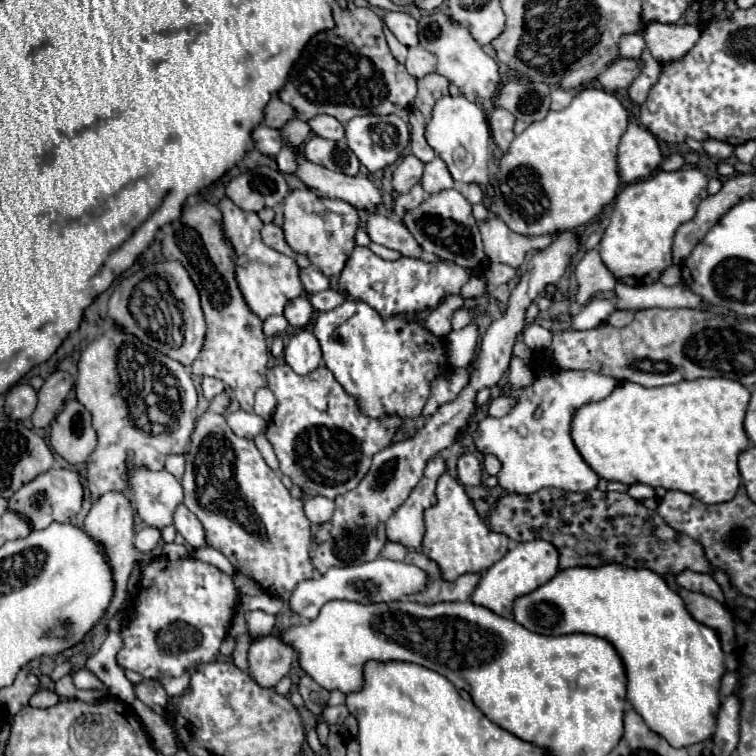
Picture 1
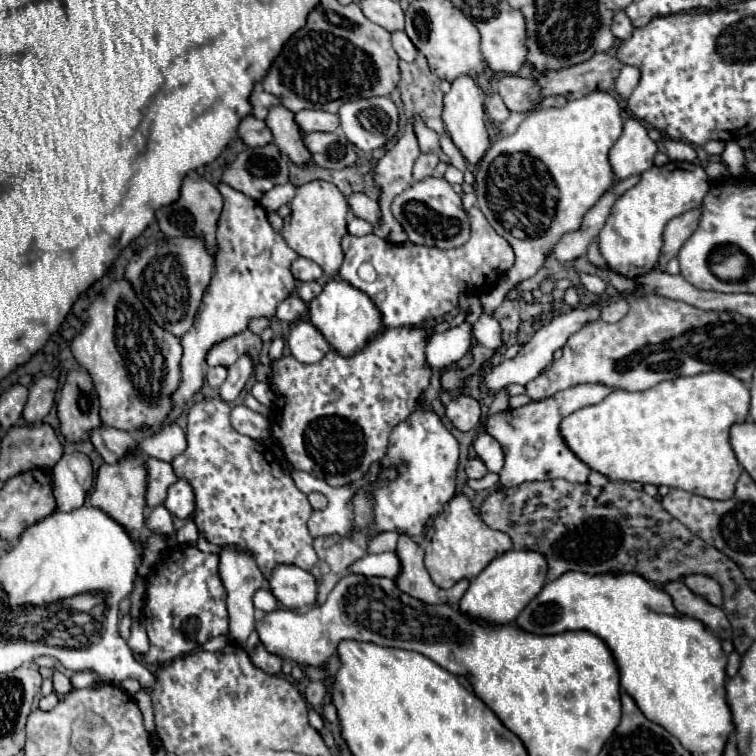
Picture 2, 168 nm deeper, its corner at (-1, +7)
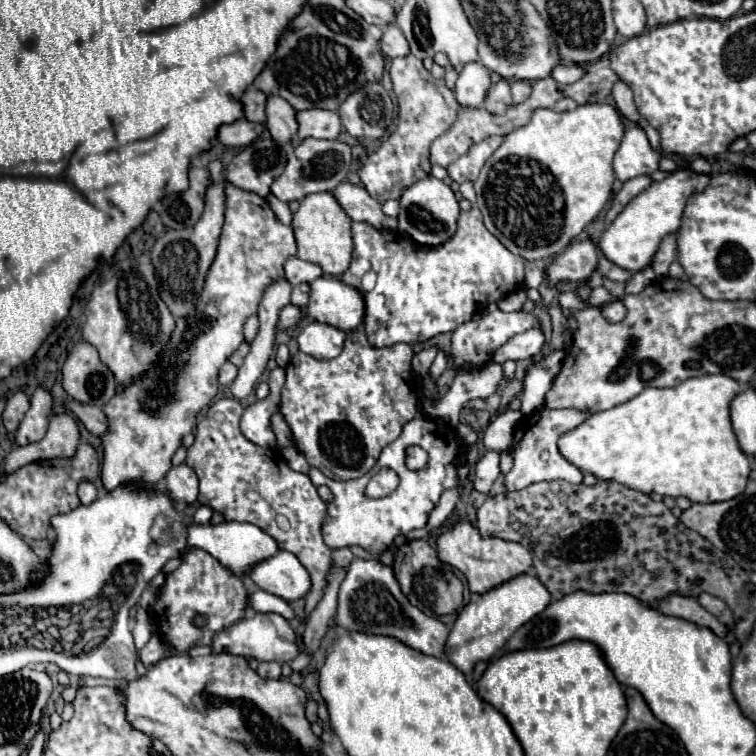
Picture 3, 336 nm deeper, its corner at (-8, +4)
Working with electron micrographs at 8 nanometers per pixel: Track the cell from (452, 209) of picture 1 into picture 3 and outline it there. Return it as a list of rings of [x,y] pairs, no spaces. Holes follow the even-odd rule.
[[[426,176],[416,182],[404,196],[400,198],[400,216],[398,216],[398,232],[410,236],[422,246],[440,246],[456,234],[460,216],[460,204],[450,186],[434,176]]]

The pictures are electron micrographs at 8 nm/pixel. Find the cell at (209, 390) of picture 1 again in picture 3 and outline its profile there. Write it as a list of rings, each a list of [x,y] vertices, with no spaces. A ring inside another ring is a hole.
[[[226,362],[226,364],[220,368],[220,374],[218,374],[218,378],[220,378],[220,384],[224,384],[224,386],[230,386],[230,384],[234,382],[236,374],[238,374],[238,368],[236,368],[232,362]]]

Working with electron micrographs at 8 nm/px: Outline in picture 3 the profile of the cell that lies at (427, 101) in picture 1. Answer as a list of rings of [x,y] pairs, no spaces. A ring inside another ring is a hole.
[[[412,54],[392,60],[390,78],[398,98],[398,128],[374,154],[366,158],[364,166],[360,168],[360,180],[364,188],[380,202],[400,200],[406,188],[430,174],[428,148],[438,136],[450,130],[456,120],[456,110],[460,108],[444,80],[432,78],[424,64]]]

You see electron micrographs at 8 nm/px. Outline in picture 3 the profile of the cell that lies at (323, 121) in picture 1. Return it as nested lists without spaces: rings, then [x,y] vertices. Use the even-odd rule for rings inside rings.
[[[320,108],[304,110],[296,114],[298,120],[298,138],[328,138],[334,140],[338,138],[342,126],[340,126],[340,116],[338,112],[328,112]]]

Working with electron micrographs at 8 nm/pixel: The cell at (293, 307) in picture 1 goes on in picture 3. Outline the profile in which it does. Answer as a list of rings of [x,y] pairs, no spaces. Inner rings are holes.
[[[294,304],[284,306],[284,308],[282,308],[282,312],[280,312],[278,328],[290,328],[290,326],[294,326],[294,324],[300,320],[300,316],[302,316],[302,312],[300,312],[300,308],[298,308],[298,306],[294,306]]]

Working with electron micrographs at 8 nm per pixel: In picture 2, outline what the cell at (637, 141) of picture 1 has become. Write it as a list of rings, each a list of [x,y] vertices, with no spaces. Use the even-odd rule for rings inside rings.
[[[627,119],[621,137],[609,151],[609,163],[615,179],[623,181],[651,169],[655,153],[657,145],[649,139],[647,129],[637,119]]]

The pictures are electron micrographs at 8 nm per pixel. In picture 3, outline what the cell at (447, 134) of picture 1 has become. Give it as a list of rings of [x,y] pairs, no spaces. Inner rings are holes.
[[[470,62],[458,76],[454,96],[464,108],[480,108],[490,90],[490,84],[490,72],[482,64]]]

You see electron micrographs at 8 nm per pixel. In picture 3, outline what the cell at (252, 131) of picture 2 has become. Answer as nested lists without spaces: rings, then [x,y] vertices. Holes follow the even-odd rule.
[[[246,118],[236,120],[234,124],[224,124],[218,130],[218,140],[230,148],[246,148],[264,132],[264,124],[250,122]]]

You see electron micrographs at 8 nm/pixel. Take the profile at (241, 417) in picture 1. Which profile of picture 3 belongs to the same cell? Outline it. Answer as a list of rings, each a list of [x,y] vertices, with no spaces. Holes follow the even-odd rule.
[[[274,368],[270,372],[270,396],[266,400],[254,402],[252,406],[248,406],[242,414],[240,420],[240,430],[242,434],[262,446],[262,448],[276,448],[276,436],[270,428],[270,416],[274,412],[278,412],[280,408],[280,388],[282,388],[282,380],[284,380],[284,368]]]

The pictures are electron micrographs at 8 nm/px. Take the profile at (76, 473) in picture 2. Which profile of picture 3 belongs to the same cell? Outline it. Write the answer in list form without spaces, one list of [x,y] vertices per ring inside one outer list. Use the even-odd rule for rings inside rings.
[[[82,480],[78,484],[78,498],[80,498],[80,504],[92,504],[96,500],[96,486],[88,480]]]

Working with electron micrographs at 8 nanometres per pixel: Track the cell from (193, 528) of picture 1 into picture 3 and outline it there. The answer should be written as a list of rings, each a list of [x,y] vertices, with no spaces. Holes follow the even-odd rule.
[[[180,464],[176,468],[170,468],[166,474],[168,482],[168,496],[172,496],[174,502],[182,504],[194,504],[198,498],[198,476],[188,468],[186,464]]]

